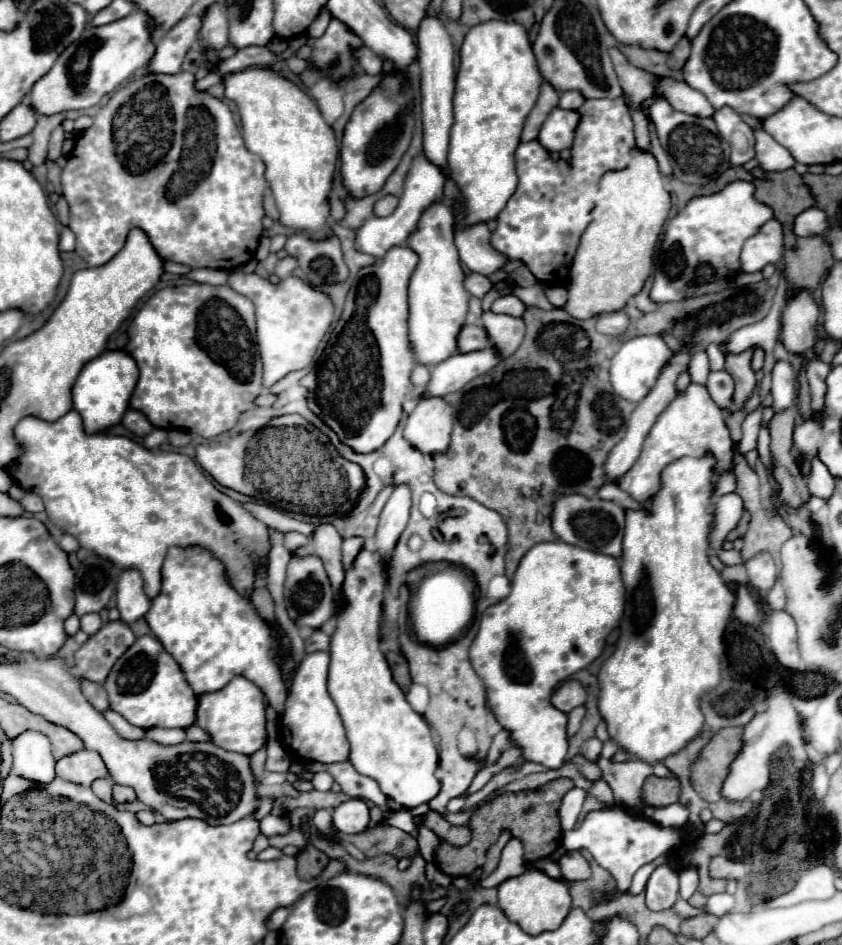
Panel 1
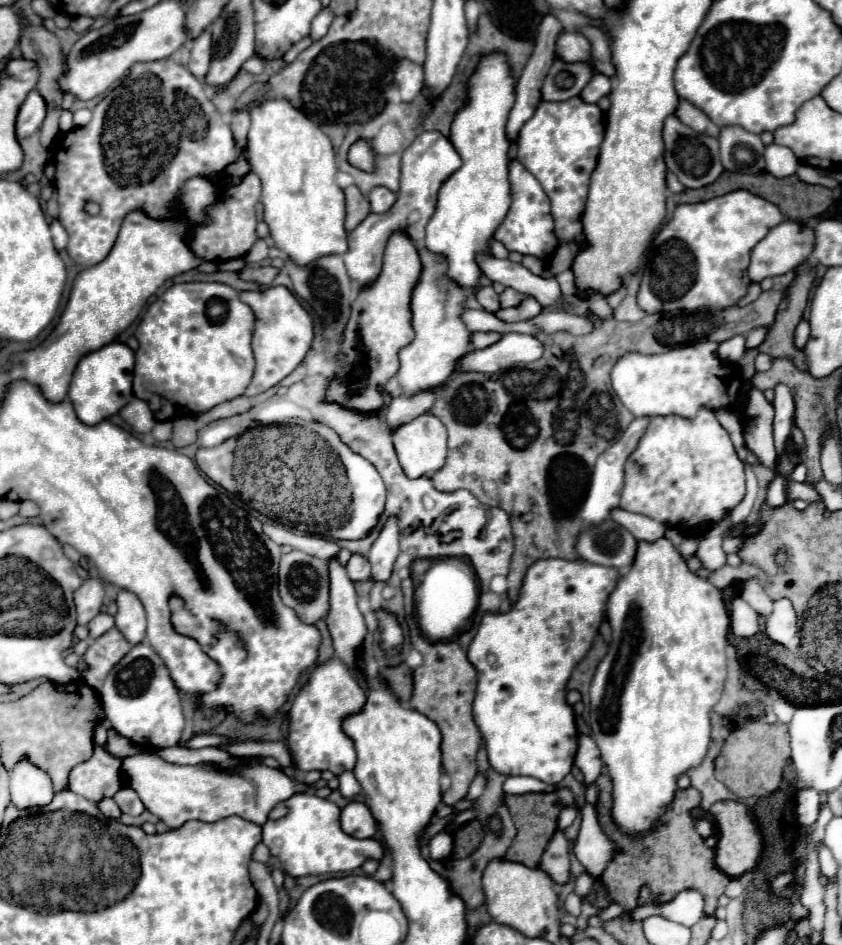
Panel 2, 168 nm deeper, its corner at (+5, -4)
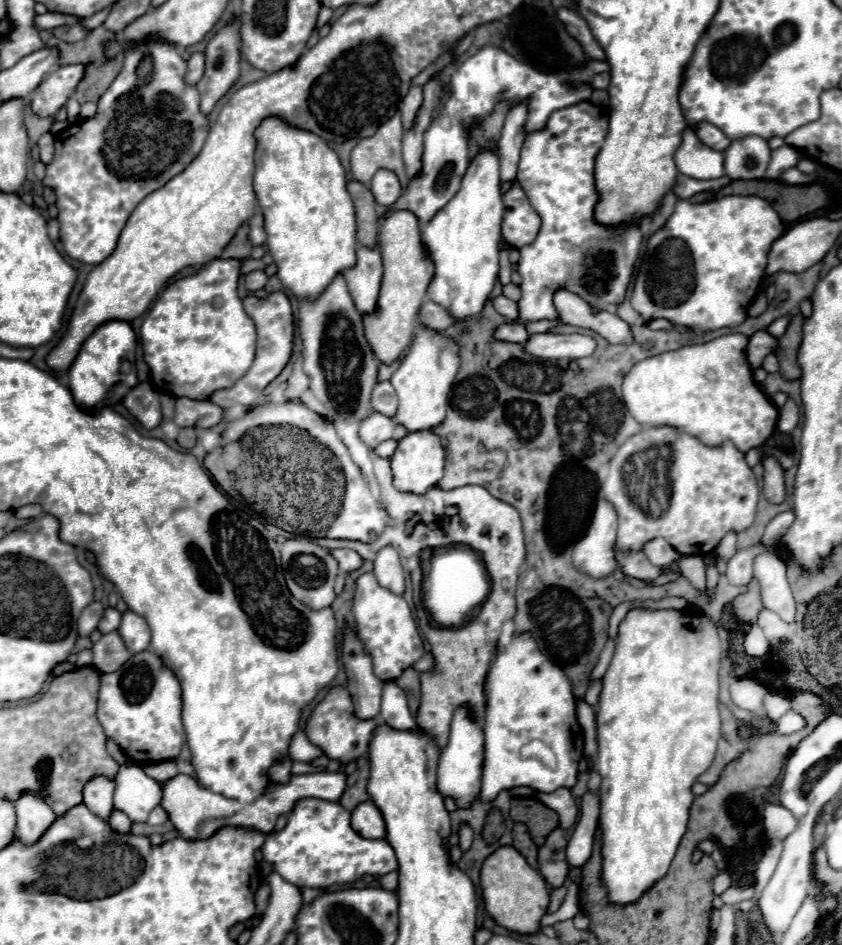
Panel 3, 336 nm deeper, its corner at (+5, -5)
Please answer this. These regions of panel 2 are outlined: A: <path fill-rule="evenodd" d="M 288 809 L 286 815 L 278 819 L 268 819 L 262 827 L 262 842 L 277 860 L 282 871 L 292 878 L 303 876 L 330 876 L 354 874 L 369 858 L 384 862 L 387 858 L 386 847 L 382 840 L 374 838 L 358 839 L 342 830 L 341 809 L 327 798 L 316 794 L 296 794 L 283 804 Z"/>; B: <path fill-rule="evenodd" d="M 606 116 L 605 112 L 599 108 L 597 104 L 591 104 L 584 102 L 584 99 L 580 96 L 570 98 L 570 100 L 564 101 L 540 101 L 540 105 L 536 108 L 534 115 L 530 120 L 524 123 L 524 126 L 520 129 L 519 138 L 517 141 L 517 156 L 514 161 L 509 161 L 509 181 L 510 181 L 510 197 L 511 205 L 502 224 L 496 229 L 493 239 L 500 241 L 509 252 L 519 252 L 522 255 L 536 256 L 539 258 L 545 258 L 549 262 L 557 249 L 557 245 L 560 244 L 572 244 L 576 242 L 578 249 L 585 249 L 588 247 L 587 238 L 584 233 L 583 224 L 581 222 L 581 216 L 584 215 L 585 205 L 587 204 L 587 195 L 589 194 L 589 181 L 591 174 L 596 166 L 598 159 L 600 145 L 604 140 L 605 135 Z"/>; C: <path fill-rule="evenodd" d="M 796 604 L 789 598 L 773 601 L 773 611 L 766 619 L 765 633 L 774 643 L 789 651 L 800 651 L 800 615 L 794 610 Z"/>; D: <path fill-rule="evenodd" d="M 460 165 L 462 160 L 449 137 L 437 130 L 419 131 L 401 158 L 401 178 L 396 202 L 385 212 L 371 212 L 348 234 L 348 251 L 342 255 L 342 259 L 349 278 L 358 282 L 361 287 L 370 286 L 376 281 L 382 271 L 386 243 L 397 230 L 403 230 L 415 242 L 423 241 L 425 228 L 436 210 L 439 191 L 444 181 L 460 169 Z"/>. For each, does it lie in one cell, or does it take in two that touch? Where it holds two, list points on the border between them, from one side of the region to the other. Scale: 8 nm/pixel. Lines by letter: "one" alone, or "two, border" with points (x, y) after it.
A: one
B: two, border (515, 160), (537, 180), (547, 196), (553, 221), (552, 233), (556, 238), (557, 244)
C: one
D: one

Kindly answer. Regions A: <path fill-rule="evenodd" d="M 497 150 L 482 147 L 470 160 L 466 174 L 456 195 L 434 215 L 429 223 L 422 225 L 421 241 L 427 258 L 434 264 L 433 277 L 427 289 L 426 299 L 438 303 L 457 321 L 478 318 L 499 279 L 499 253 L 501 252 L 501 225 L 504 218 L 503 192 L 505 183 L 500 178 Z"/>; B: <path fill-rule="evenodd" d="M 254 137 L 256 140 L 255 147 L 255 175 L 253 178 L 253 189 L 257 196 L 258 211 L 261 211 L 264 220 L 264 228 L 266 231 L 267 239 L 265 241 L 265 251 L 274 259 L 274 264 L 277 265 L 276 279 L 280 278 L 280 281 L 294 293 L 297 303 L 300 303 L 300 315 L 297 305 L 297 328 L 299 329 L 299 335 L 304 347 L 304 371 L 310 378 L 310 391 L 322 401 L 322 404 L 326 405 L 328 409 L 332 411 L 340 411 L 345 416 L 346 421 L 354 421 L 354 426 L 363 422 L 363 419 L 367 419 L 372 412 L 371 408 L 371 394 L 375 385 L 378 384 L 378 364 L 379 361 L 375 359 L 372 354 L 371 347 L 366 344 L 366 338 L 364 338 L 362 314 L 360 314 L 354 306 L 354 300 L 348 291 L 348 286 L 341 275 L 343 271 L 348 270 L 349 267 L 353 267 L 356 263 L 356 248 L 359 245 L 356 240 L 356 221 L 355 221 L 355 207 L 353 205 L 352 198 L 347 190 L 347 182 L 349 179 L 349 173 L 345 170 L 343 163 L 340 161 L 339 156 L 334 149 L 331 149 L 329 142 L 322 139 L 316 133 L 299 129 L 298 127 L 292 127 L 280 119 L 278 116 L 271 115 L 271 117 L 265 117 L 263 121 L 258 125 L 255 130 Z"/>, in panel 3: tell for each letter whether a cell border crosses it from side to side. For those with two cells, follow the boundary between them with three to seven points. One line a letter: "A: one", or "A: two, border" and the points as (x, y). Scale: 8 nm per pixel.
A: one
B: two, border (340, 274), (314, 298), (299, 297), (296, 299)

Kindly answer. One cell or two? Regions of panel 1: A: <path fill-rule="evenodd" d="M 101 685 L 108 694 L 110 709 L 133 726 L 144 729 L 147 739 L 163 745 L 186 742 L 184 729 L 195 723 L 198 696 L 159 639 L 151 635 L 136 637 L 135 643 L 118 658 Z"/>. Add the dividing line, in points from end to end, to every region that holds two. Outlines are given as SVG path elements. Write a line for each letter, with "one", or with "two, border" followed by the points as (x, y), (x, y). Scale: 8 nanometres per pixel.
A: two, border (144, 729), (151, 726), (180, 727), (183, 729)

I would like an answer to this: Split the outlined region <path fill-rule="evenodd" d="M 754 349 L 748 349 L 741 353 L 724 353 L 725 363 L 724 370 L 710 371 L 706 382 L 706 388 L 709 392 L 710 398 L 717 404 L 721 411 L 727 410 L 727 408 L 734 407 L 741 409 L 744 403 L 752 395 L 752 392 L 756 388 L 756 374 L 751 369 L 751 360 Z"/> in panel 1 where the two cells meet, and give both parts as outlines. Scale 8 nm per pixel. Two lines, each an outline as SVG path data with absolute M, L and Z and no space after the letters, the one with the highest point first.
M754 349L741 353L724 353L724 370L730 374L734 381L734 408L741 409L756 388L756 374L751 369L751 360Z
M726 370L710 371L706 388L721 411L734 407L734 381Z

